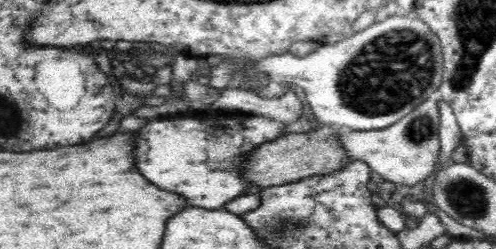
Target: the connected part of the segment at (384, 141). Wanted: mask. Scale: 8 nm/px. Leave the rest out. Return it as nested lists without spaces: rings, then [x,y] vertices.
[[[428,99],[426,102],[423,102],[420,104],[420,106],[417,106],[408,116],[404,116],[404,118],[400,119],[398,122],[392,123],[392,126],[388,126],[388,128],[383,128],[382,130],[342,130],[340,131],[340,136],[338,136],[338,141],[342,143],[342,147],[346,149],[346,153],[348,153],[348,157],[350,157],[351,161],[364,161],[367,165],[370,165],[370,168],[372,170],[373,174],[377,174],[380,177],[380,180],[387,181],[389,185],[393,184],[403,184],[404,186],[412,186],[413,184],[416,184],[417,182],[425,181],[434,170],[440,170],[436,169],[435,164],[437,161],[437,156],[440,152],[440,141],[439,141],[439,126],[440,126],[440,113],[439,113],[440,107],[438,107],[438,102],[432,101],[431,99]]]

